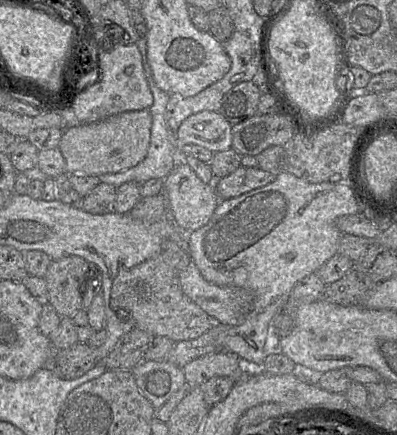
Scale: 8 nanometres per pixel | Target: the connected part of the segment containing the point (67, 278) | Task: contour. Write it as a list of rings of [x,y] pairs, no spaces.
[[[79,256],[52,260],[45,276],[49,303],[61,317],[73,316],[83,309],[83,286],[94,267]]]

